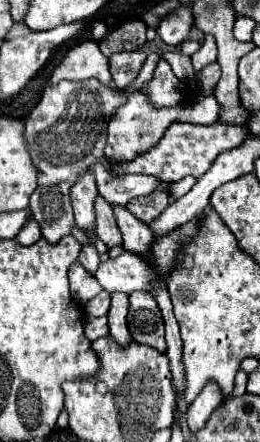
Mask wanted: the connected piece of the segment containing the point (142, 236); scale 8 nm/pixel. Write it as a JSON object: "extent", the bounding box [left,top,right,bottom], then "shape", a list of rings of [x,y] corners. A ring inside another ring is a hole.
{"extent":[111,206,155,254],"shape":[[[111,206],[111,208],[117,220],[117,226],[123,234],[123,248],[129,252],[145,254],[145,250],[149,250],[151,238],[155,238],[153,232],[147,228],[147,224],[143,224],[139,218],[129,214],[125,206]]]}

